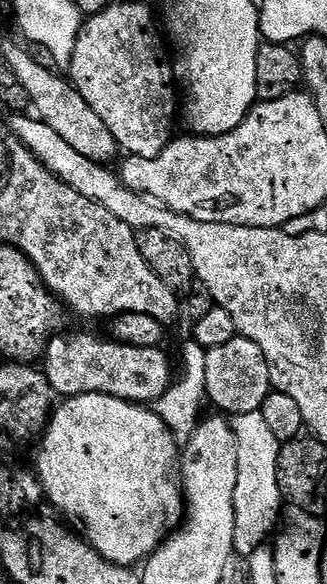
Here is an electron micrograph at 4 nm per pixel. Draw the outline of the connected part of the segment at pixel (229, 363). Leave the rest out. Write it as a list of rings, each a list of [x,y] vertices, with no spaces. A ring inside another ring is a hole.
[[[236,336],[232,343],[212,347],[206,350],[206,353],[205,382],[209,404],[214,404],[219,414],[229,415],[231,418],[261,410],[264,399],[268,399],[272,391],[264,351],[260,351],[260,347],[252,343],[252,339]]]

